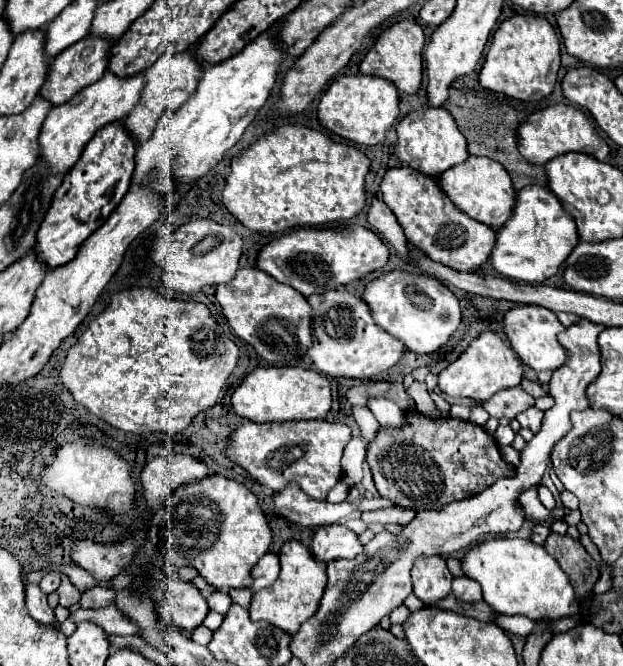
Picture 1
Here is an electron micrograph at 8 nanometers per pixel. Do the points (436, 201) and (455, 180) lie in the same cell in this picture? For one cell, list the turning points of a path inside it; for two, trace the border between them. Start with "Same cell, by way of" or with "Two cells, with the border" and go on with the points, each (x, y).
Two cells, with the border (439, 179), (440, 186), (443, 188), (446, 196), (449, 197), (459, 211), (496, 232)

